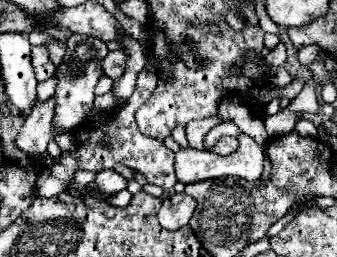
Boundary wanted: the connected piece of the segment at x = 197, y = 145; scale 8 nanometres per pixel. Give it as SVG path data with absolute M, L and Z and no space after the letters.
M220 115L216 117L206 117L204 121L190 121L186 125L186 139L192 149L204 149L204 135L220 123Z

